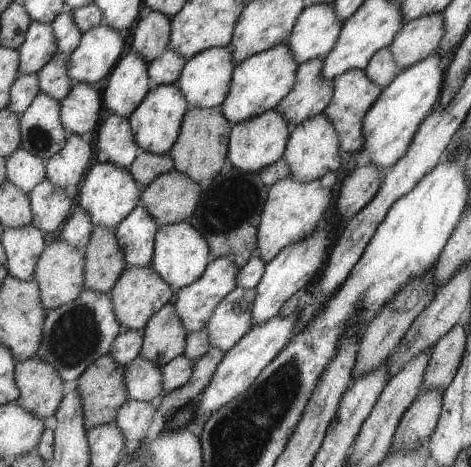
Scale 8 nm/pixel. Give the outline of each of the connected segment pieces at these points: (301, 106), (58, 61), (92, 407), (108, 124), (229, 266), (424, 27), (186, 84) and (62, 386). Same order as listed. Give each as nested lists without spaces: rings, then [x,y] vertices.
[[[315,58],[299,65],[293,92],[277,105],[291,129],[320,114],[333,102],[335,84],[323,78],[325,58]]]
[[[58,52],[53,60],[38,72],[41,90],[57,100],[62,101],[71,94],[75,82],[69,76],[71,56],[65,52]]]
[[[111,354],[102,356],[96,363],[87,368],[87,372],[75,384],[81,392],[81,402],[85,408],[85,424],[87,428],[101,426],[103,424],[113,424],[117,422],[117,415],[121,407],[129,400],[125,377],[126,366],[121,366]]]
[[[105,113],[96,136],[100,162],[129,168],[143,151],[129,118],[119,114]]]
[[[235,256],[214,258],[205,270],[205,274],[195,284],[185,286],[178,292],[174,304],[177,308],[177,314],[181,316],[185,328],[187,328],[187,332],[191,333],[206,328],[209,320],[213,318],[213,312],[217,310],[217,306],[225,300],[225,296],[229,296],[238,287],[237,275],[239,271],[240,268],[237,266]]]
[[[427,14],[404,24],[403,30],[391,43],[393,56],[401,71],[419,64],[436,52],[445,36],[445,14]]]
[[[231,46],[213,47],[189,59],[185,64],[185,68],[183,68],[181,78],[177,81],[189,109],[220,107],[231,92],[231,80],[233,80],[234,70],[235,56],[233,56]]]
[[[35,357],[17,363],[17,384],[21,388],[19,403],[43,420],[53,421],[69,386],[51,362]]]

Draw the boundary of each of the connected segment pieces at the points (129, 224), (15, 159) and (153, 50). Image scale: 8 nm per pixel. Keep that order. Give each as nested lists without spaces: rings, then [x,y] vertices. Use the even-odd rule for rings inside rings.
[[[143,204],[116,227],[115,234],[125,252],[129,267],[152,264],[155,256],[155,236],[159,230],[161,226]]]
[[[18,148],[7,157],[7,178],[21,190],[31,192],[47,180],[47,161],[27,148]]]
[[[146,11],[132,32],[132,48],[147,62],[159,58],[171,46],[171,17],[163,12]]]

